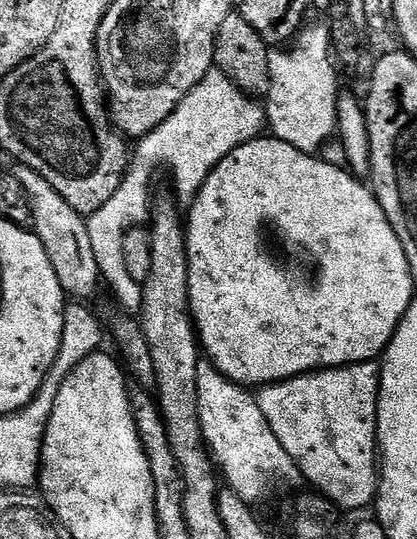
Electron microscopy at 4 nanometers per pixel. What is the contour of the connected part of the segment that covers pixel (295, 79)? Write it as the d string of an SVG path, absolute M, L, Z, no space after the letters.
M322 23L322 25L316 25L310 29L309 27L305 28L295 40L295 45L297 46L294 51L286 51L290 49L274 49L270 52L268 57L270 92L264 96L266 111L258 104L261 102L257 98L241 91L224 72L211 69L186 94L184 101L180 101L180 105L176 105L174 112L163 123L156 125L156 129L152 129L152 133L148 133L142 139L137 140L136 146L132 151L130 170L126 172L120 189L116 189L116 193L112 193L112 197L108 197L108 201L104 201L104 205L100 205L100 209L96 209L96 213L92 213L86 219L88 237L92 240L92 253L96 253L98 274L104 280L105 286L107 283L114 290L119 303L122 305L121 310L123 312L141 312L142 284L136 282L128 273L128 265L124 263L122 239L131 227L145 224L151 218L150 182L153 181L154 174L161 167L167 167L170 170L170 175L174 178L174 187L178 190L179 197L186 199L185 201L192 201L198 196L198 191L212 173L212 169L216 169L216 165L220 161L224 161L224 157L228 157L228 153L232 153L240 145L251 143L253 139L259 138L263 134L262 126L265 125L266 119L270 122L271 129L274 130L271 131L273 138L284 141L288 145L292 145L296 149L307 153L321 152L320 149L325 145L326 138L335 134L337 130L340 88L338 88L338 75L336 73L338 69L332 52L329 26Z

